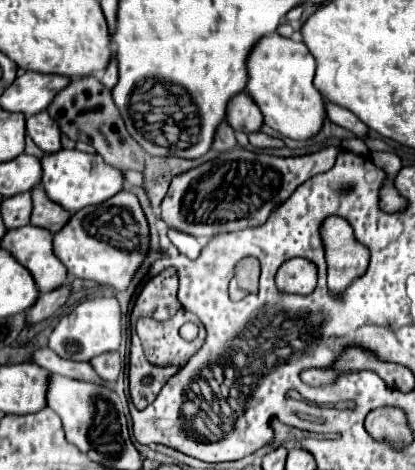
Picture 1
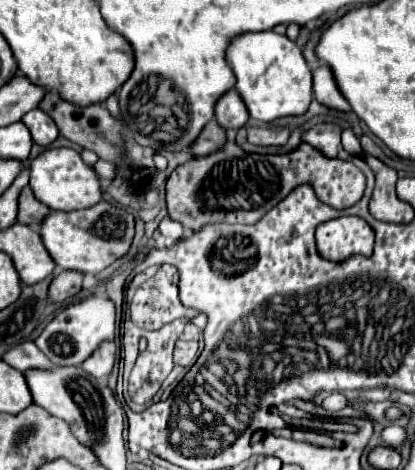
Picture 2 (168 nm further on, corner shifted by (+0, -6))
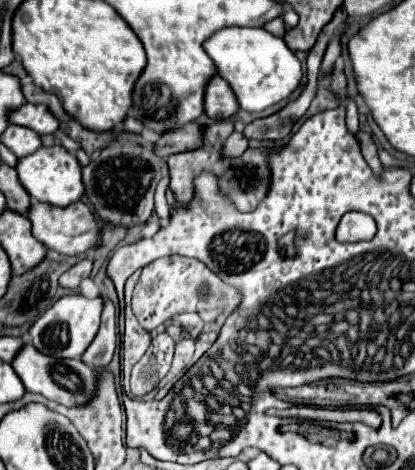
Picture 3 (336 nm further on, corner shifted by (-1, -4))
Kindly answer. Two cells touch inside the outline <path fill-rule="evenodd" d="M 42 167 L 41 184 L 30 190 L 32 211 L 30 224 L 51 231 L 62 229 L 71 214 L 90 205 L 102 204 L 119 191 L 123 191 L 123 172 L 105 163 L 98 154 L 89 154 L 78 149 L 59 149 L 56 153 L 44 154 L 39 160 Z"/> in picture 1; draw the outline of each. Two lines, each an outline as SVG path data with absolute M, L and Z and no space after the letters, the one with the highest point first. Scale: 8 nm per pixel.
M59 149L56 153L44 154L39 160L42 167L41 185L51 201L58 203L71 214L90 205L102 204L119 191L123 191L123 172L105 163L98 154L89 154L78 149Z
M41 184L35 185L30 193L32 198L30 224L51 231L53 234L69 222L71 213L51 201Z

